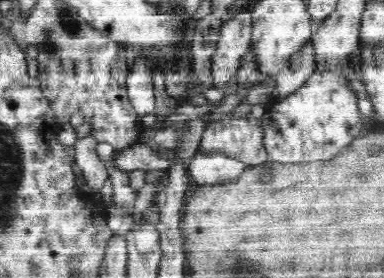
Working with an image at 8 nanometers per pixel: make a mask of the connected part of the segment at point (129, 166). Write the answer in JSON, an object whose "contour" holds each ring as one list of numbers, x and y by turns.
{"contour":[[134,142,131,148,127,148,114,159,114,166,121,170,167,170,172,165,170,159,165,160,159,156,153,145]]}

